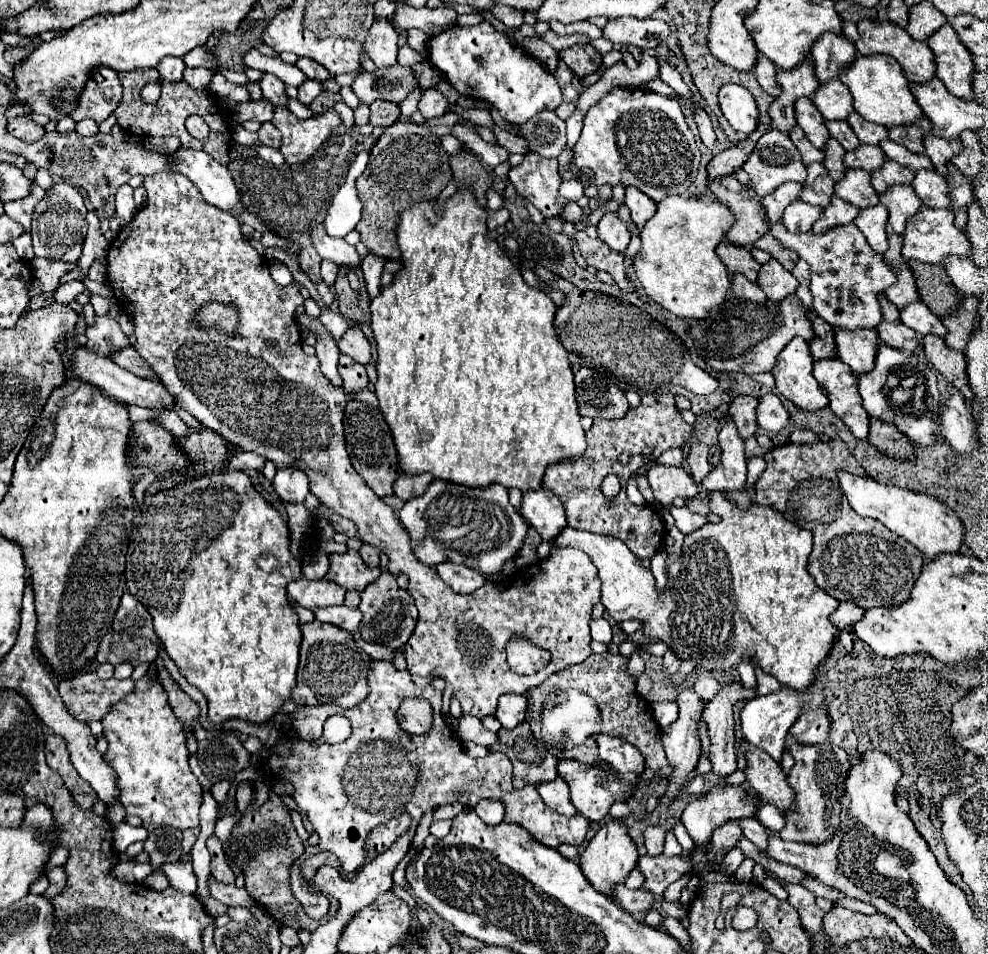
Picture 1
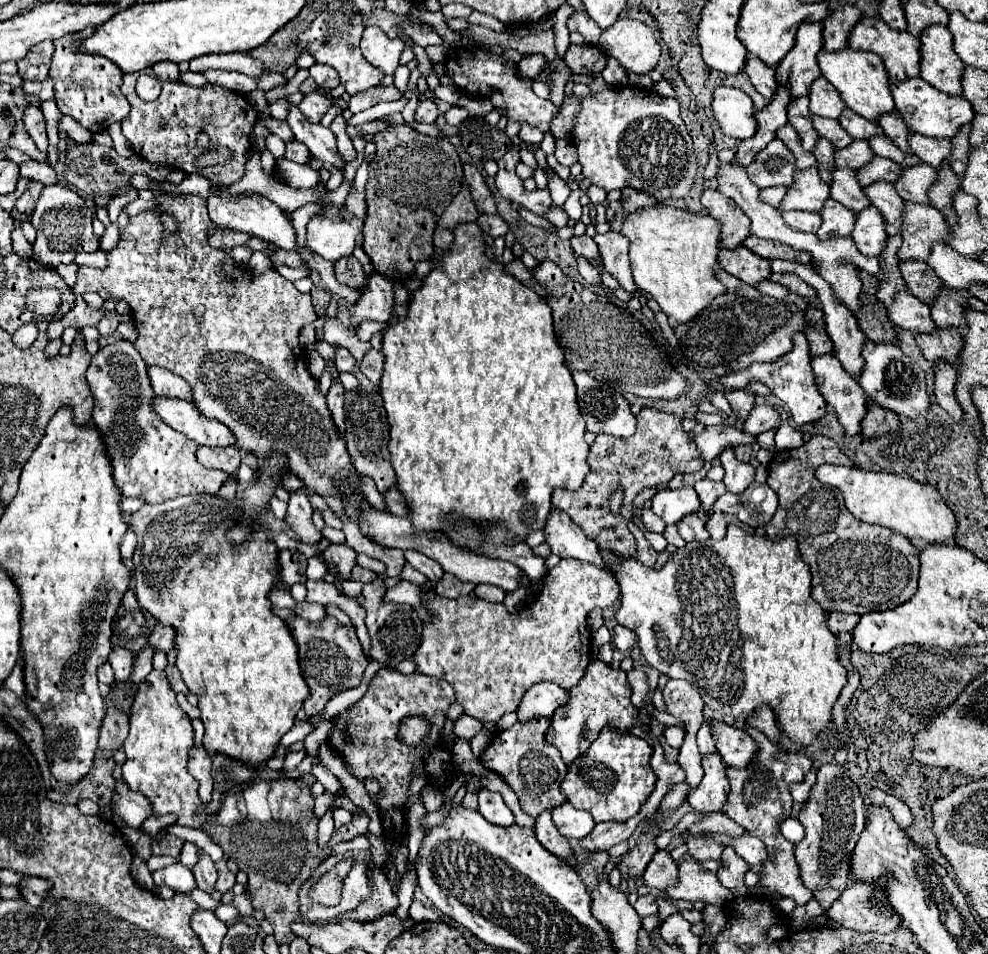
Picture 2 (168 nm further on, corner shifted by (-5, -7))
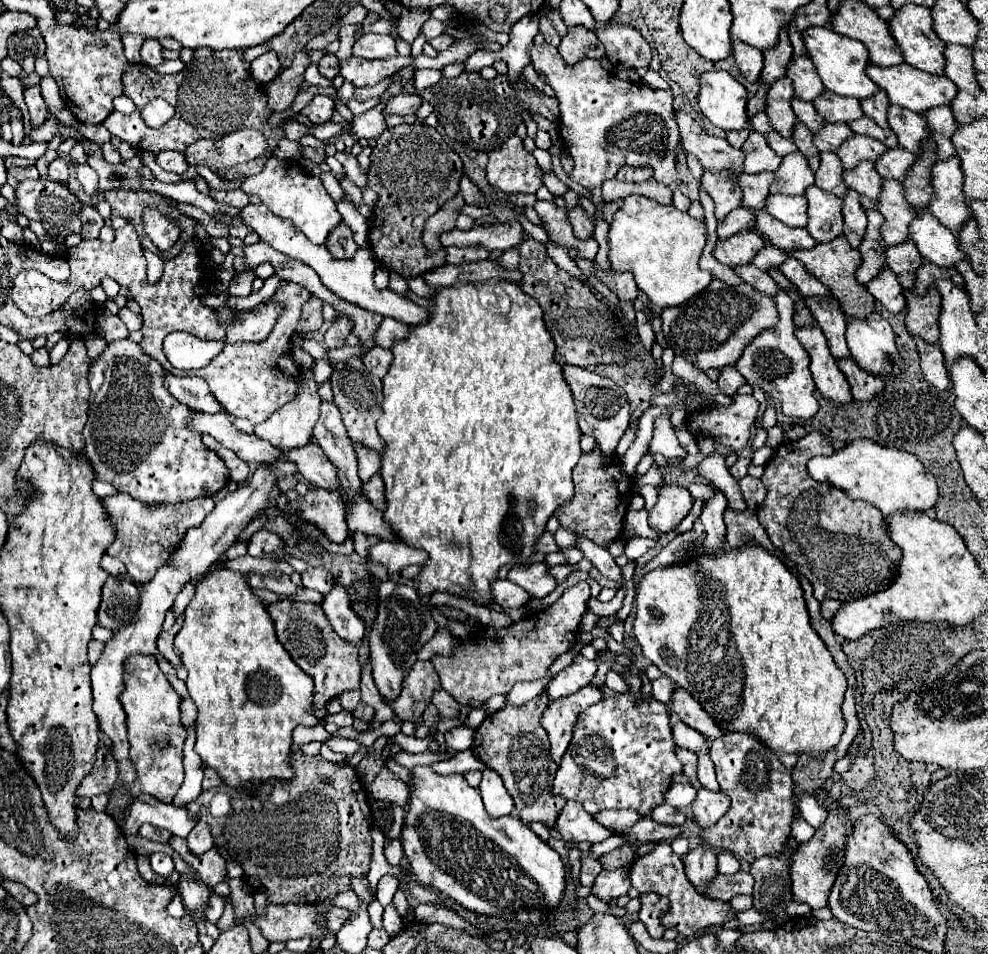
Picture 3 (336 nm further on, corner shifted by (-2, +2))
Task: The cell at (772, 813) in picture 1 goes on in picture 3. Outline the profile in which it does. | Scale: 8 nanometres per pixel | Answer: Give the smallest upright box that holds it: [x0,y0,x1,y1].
[791,817,815,843]

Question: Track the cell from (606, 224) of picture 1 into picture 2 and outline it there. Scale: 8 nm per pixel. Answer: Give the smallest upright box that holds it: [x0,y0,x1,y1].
[594,232,636,294]

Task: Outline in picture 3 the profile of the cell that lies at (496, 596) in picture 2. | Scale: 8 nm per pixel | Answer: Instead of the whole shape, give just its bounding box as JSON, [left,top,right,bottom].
[491,579,529,609]

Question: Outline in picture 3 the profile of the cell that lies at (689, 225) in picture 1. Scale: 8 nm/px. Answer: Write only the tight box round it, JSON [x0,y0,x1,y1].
[609,195,713,309]

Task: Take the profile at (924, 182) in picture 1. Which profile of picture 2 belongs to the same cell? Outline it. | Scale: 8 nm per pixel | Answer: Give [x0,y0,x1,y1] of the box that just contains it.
[894,164,936,204]

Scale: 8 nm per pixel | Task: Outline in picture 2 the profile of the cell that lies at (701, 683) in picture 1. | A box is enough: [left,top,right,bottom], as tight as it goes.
[698,720,716,756]

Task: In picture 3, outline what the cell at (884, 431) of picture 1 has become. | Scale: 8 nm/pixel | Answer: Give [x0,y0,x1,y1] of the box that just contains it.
[837,357,885,401]

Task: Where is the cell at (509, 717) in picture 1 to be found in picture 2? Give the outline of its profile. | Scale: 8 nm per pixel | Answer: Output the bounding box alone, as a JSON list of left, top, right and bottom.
[518,682,568,720]

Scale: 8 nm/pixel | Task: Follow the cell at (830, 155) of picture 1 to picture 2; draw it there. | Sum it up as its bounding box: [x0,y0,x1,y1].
[812,136,836,184]

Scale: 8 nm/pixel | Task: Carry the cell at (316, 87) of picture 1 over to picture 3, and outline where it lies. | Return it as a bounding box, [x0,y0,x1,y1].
[301,95,335,125]

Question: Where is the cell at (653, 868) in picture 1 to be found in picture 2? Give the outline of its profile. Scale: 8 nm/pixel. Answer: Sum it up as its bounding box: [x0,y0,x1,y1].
[666,860,732,906]

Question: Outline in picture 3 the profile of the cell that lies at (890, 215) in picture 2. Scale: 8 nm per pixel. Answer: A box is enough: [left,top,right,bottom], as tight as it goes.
[845,161,883,211]

